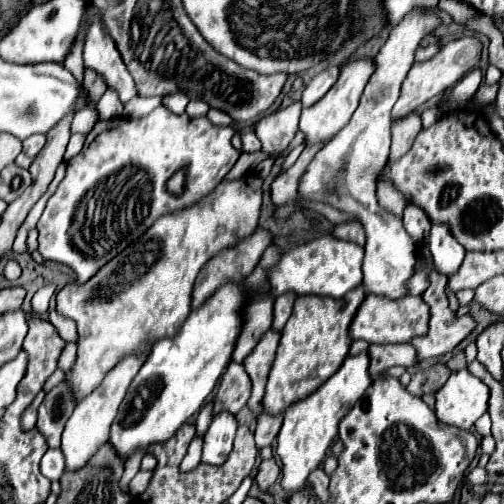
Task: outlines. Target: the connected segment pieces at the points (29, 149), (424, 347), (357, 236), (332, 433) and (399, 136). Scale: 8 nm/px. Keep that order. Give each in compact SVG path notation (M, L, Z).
M30 135L30 137L26 137L26 141L22 141L22 151L30 157L30 159L34 159L38 153L40 153L40 149L44 147L44 143L46 143L46 135Z
M416 253L416 261L418 261L418 269L416 269L416 271L420 271L420 269L426 267L426 265L430 265L430 273L428 273L428 281L430 281L430 285L428 285L428 289L422 293L422 299L430 305L428 333L426 333L426 337L414 337L414 341L412 341L412 345L414 345L416 353L418 353L418 361L424 361L424 359L440 357L440 355L452 351L452 349L454 349L454 347L456 347L456 345L458 345L458 343L472 331L472 327L474 327L474 319L472 319L470 315L456 317L454 313L450 313L450 309L448 309L448 299L446 299L446 293L444 293L444 289L446 289L446 279L442 277L442 273L438 273L438 271L434 269L432 259L420 257L420 255Z
M346 221L346 223L340 223L334 227L334 235L338 239L344 239L344 241L354 241L358 245L364 245L366 243L366 237L364 237L364 229L358 221Z
M360 353L356 357L346 357L342 367L312 395L290 405L284 415L282 429L278 433L276 453L282 461L282 489L286 493L294 493L304 487L308 475L318 469L324 461L328 447L334 443L338 435L338 421L348 413L348 409L364 395L366 387L372 383L368 375L368 355Z
M410 113L400 121L392 121L392 147L390 147L388 165L398 161L398 157L402 157L410 149L410 145L414 143L414 137L420 131L422 131L422 119L418 113Z

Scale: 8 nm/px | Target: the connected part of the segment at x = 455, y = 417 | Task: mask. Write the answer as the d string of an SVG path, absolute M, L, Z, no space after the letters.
M454 371L446 385L436 393L436 417L446 423L460 429L470 429L484 413L490 399L490 389L486 383L478 381L470 371Z

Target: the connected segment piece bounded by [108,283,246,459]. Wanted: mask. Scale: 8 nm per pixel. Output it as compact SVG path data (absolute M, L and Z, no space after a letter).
M228 283L200 309L188 315L176 337L160 339L152 347L152 353L130 383L130 389L110 427L108 441L122 459L130 459L140 449L148 453L152 445L168 441L194 413L200 411L230 361L234 341L242 325L240 311L244 303L244 285Z

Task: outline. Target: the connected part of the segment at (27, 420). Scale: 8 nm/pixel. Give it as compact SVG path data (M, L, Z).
M40 391L40 393L34 397L34 401L30 403L30 409L26 409L26 413L22 413L22 427L24 427L26 431L34 429L34 425L36 425L36 409L38 409L38 405L42 403L42 399L44 399L44 391Z

